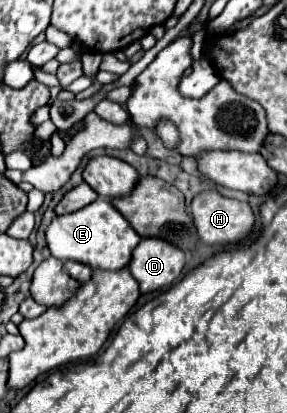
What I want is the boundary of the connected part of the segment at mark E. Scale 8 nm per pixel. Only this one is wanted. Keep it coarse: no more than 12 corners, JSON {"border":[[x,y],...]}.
{"border":[[109,198],[45,230],[51,256],[121,270],[141,236]]}

